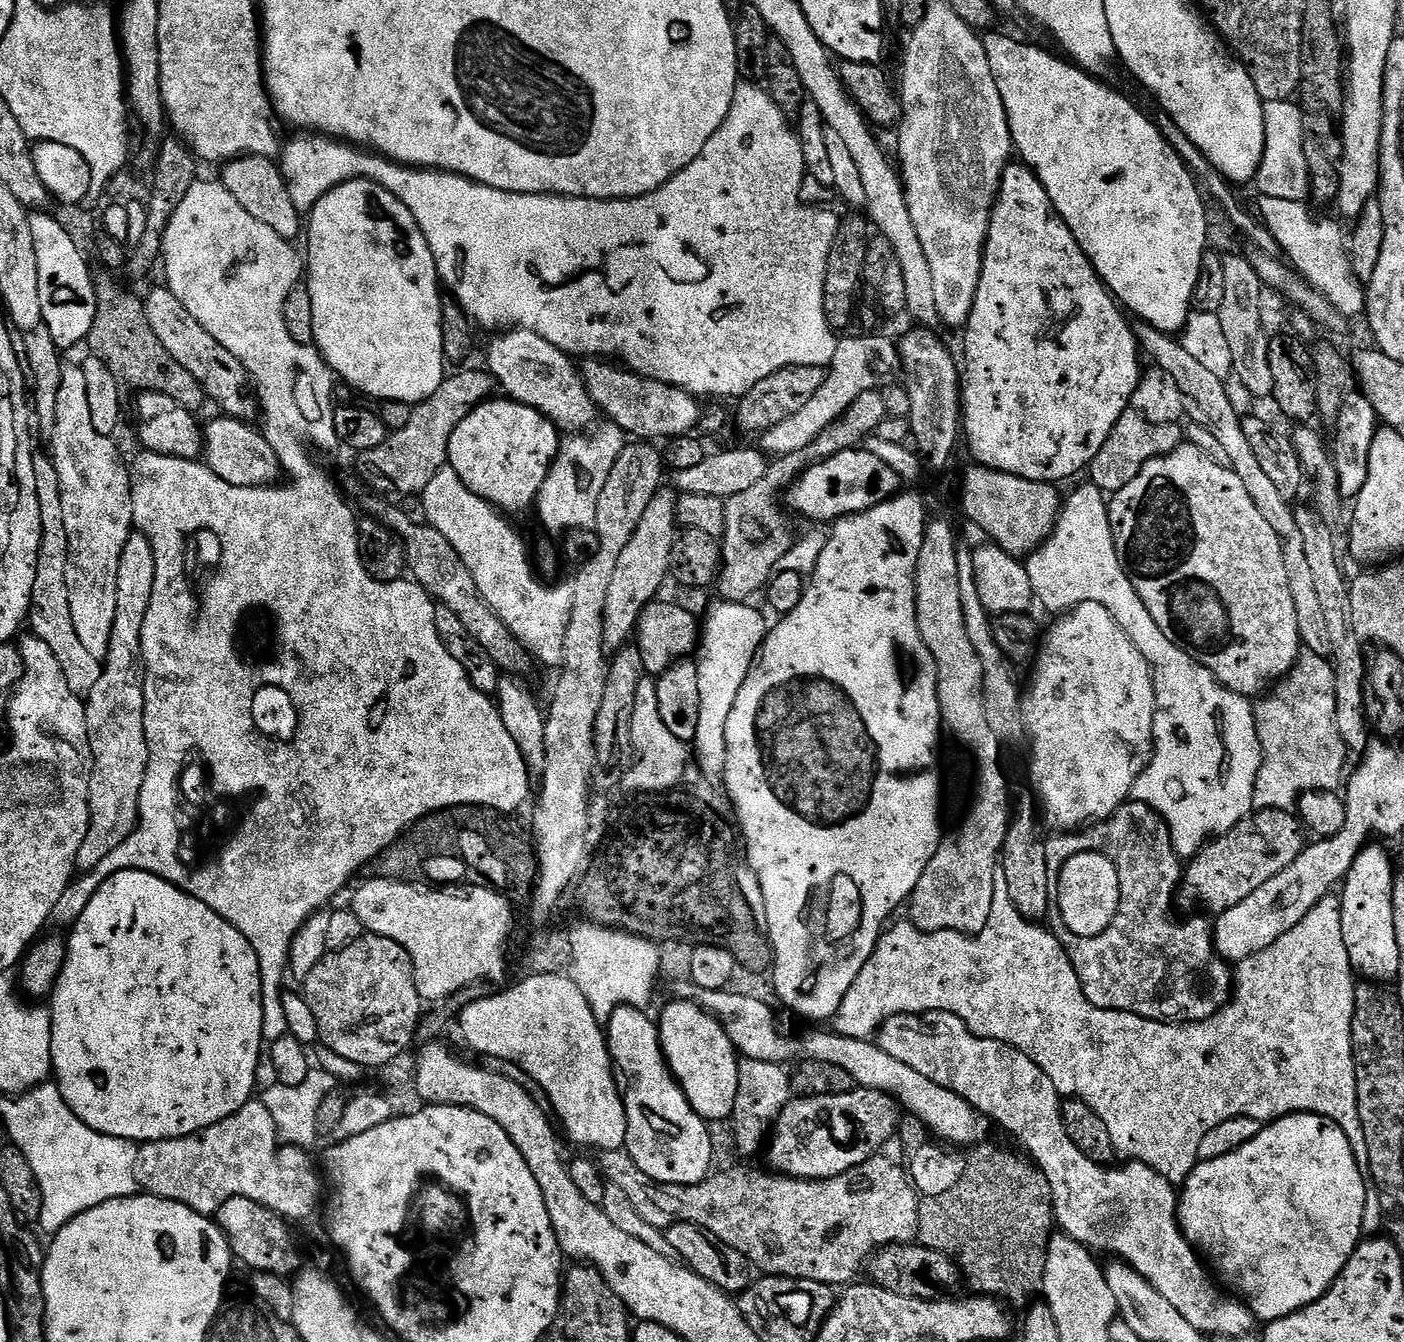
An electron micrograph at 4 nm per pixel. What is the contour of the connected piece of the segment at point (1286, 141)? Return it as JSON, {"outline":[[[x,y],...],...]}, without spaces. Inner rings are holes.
{"outline":[[[1292,100],[1265,103],[1266,146],[1254,181],[1254,188],[1260,196],[1286,198],[1289,202],[1309,199],[1312,179],[1308,177],[1306,150],[1302,150],[1303,117],[1299,103]]]}

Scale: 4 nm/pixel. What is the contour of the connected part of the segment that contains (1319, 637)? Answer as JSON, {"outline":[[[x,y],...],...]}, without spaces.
{"outline":[[[1143,322],[1137,323],[1134,328],[1136,343],[1142,349],[1145,357],[1152,359],[1151,363],[1160,368],[1182,390],[1184,395],[1184,414],[1190,421],[1193,420],[1204,432],[1212,435],[1212,440],[1224,451],[1223,459],[1238,478],[1242,478],[1242,486],[1246,486],[1246,494],[1258,506],[1258,514],[1266,518],[1266,523],[1274,534],[1278,534],[1278,542],[1282,546],[1282,558],[1286,562],[1286,578],[1290,586],[1290,594],[1294,594],[1294,614],[1298,614],[1298,634],[1301,645],[1316,656],[1331,657],[1332,646],[1329,637],[1329,628],[1326,627],[1325,615],[1322,614],[1318,593],[1314,590],[1313,573],[1310,570],[1310,558],[1306,558],[1306,542],[1304,532],[1298,526],[1293,505],[1274,486],[1274,482],[1262,470],[1258,458],[1254,458],[1254,450],[1250,447],[1250,440],[1246,438],[1242,427],[1241,413],[1236,413],[1236,404],[1228,393],[1228,384],[1218,378],[1218,374],[1206,370],[1195,358],[1191,357],[1179,339],[1167,332],[1159,332],[1154,326]]]}

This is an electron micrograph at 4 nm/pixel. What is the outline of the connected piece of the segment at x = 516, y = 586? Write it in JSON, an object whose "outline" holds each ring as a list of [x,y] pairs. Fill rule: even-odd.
{"outline":[[[445,466],[438,470],[438,474],[434,474],[434,478],[430,478],[430,486],[424,488],[422,499],[428,515],[427,523],[441,532],[450,542],[450,546],[454,546],[454,550],[458,550],[458,558],[466,562],[466,570],[470,570],[482,598],[502,618],[502,622],[513,632],[517,640],[527,647],[539,663],[541,660],[542,663],[548,664],[552,656],[559,657],[566,638],[566,626],[570,626],[570,610],[574,602],[571,583],[556,584],[553,588],[543,584],[539,580],[541,577],[533,561],[532,564],[528,561],[528,548],[524,545],[519,530],[508,521],[511,519],[497,511],[493,505],[478,498],[478,494],[471,492],[452,468]]]}

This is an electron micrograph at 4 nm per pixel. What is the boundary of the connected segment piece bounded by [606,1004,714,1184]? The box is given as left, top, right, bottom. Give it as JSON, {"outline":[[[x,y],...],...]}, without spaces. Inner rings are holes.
{"outline":[[[623,1004],[621,1008],[616,1008],[612,1017],[606,1022],[606,1039],[608,1041],[608,1054],[612,1058],[615,1071],[621,1077],[628,1079],[628,1085],[625,1083],[622,1088],[624,1097],[624,1109],[626,1110],[626,1138],[623,1143],[626,1145],[628,1156],[638,1166],[638,1170],[642,1170],[646,1174],[650,1174],[650,1178],[654,1178],[660,1184],[697,1184],[702,1182],[713,1171],[712,1165],[712,1140],[708,1137],[709,1125],[702,1119],[700,1115],[690,1106],[690,1102],[686,1098],[686,1094],[680,1088],[680,1083],[676,1077],[672,1075],[672,1069],[668,1067],[667,1060],[664,1059],[664,1050],[660,1047],[660,1029],[657,1021],[648,1017],[649,1013],[642,1008],[631,1008]]]}

